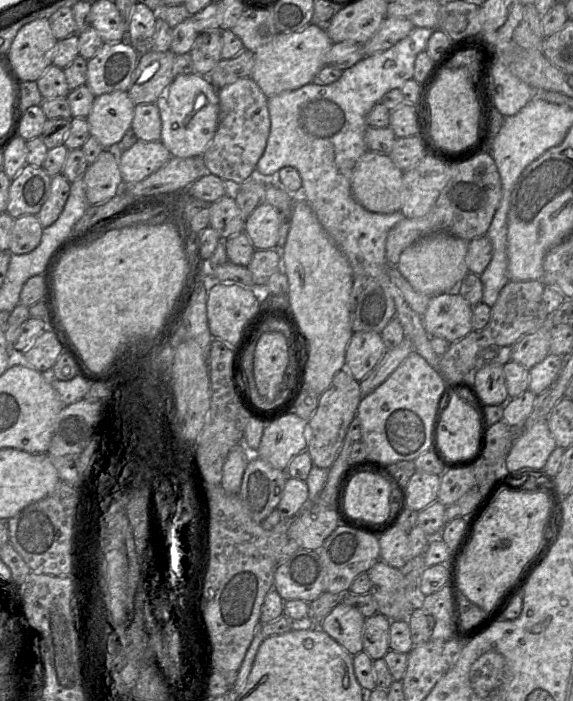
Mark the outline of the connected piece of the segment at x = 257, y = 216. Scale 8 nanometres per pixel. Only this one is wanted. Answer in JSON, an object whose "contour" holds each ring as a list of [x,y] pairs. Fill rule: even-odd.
{"contour":[[[267,202],[259,204],[246,218],[244,232],[256,250],[277,249],[278,209]]]}

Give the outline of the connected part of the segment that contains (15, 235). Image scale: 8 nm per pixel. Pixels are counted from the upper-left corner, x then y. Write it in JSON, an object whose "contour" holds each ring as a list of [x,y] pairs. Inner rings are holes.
{"contour":[[[23,215],[14,219],[8,251],[25,254],[34,250],[41,241],[43,227],[36,215]]]}

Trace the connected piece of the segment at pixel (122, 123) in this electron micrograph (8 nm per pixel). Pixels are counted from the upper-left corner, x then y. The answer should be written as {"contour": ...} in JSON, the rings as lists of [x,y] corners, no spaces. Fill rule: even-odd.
{"contour":[[[117,91],[95,96],[86,117],[89,135],[104,149],[114,149],[131,130],[135,104],[127,91]]]}

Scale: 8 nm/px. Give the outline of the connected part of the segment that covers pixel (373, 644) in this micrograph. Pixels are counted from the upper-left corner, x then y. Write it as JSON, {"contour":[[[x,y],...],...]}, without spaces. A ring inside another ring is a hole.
{"contour":[[[381,613],[365,619],[363,626],[363,651],[372,660],[384,658],[389,648],[391,621]]]}

